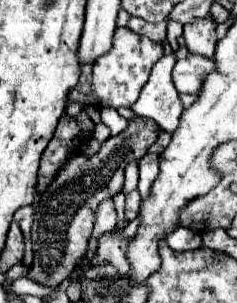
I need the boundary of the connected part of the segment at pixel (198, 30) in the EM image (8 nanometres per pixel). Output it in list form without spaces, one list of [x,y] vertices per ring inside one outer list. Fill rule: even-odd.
[[[210,16],[196,18],[194,22],[184,26],[186,46],[192,54],[202,54],[212,58],[216,50],[216,34],[214,34],[214,20]]]

